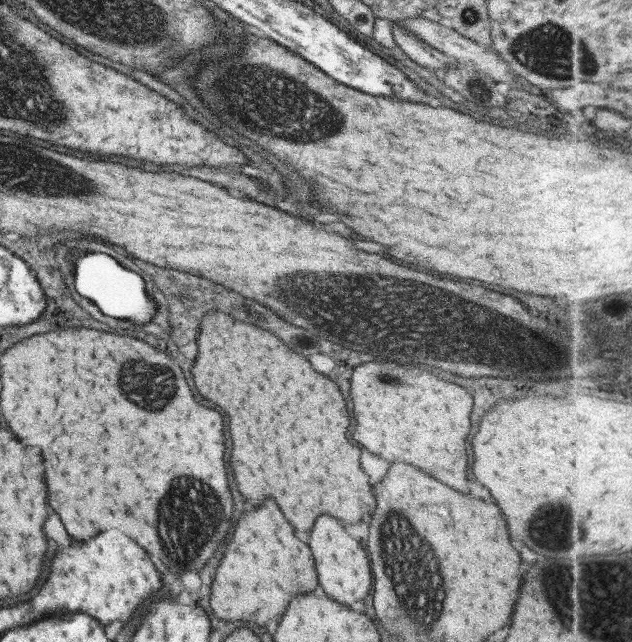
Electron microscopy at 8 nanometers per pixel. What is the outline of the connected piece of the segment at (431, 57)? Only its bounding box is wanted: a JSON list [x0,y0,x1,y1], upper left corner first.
[392,23,461,73]

